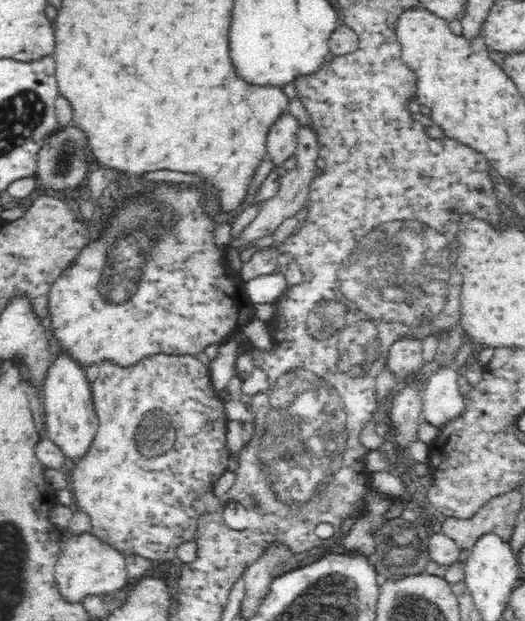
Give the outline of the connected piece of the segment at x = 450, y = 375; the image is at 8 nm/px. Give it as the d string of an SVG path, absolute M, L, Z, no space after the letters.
M440 367L424 382L422 417L437 429L464 410L465 397L458 389L460 373L455 367Z

